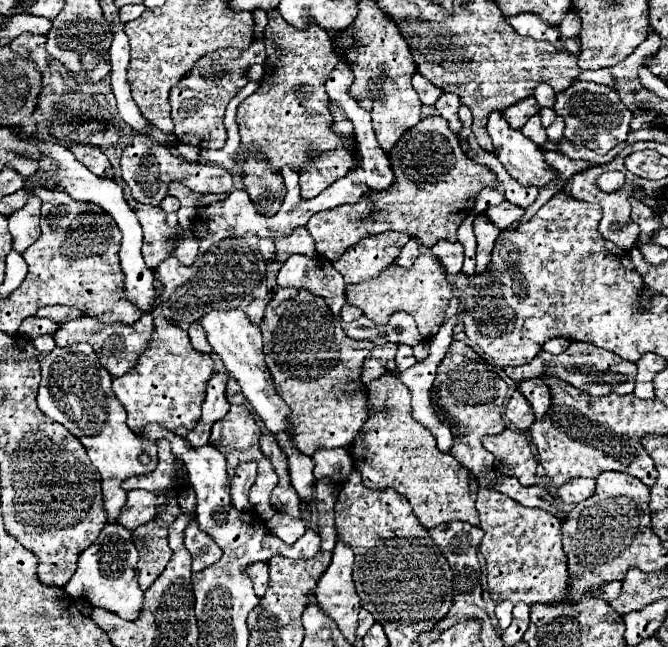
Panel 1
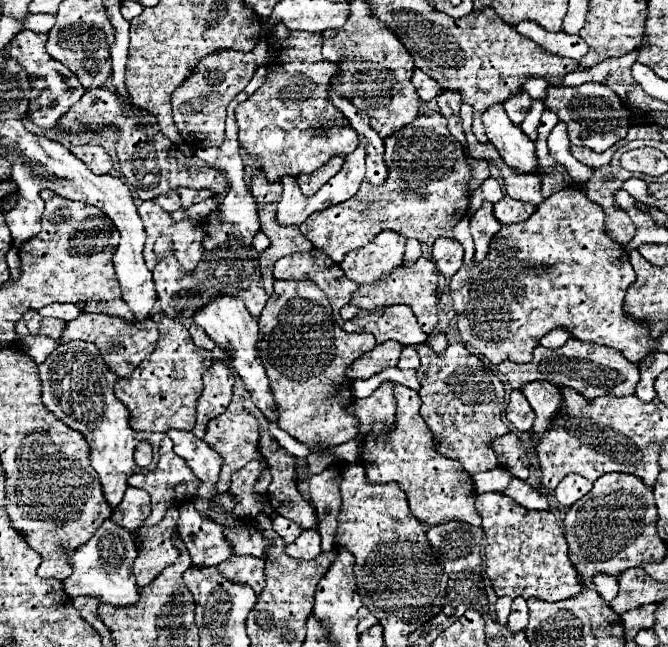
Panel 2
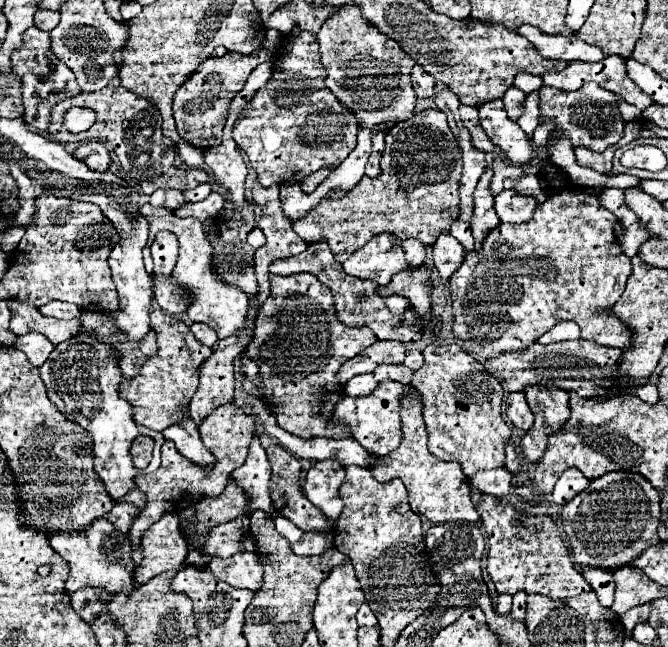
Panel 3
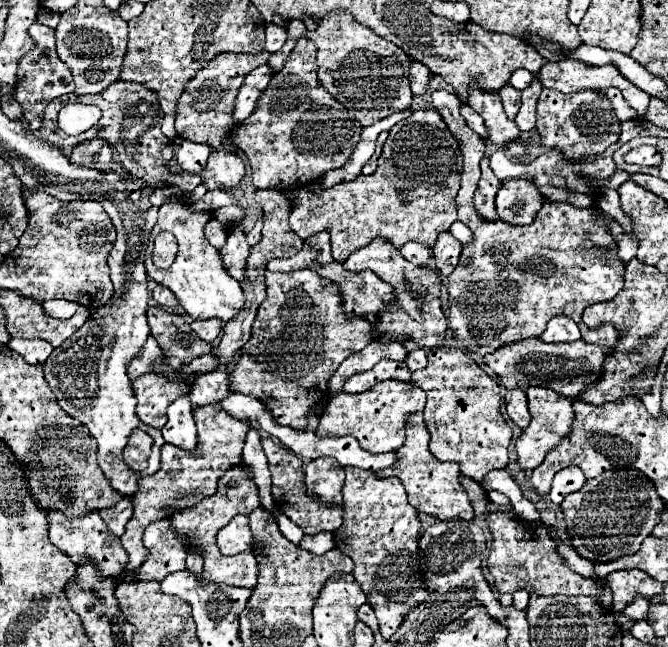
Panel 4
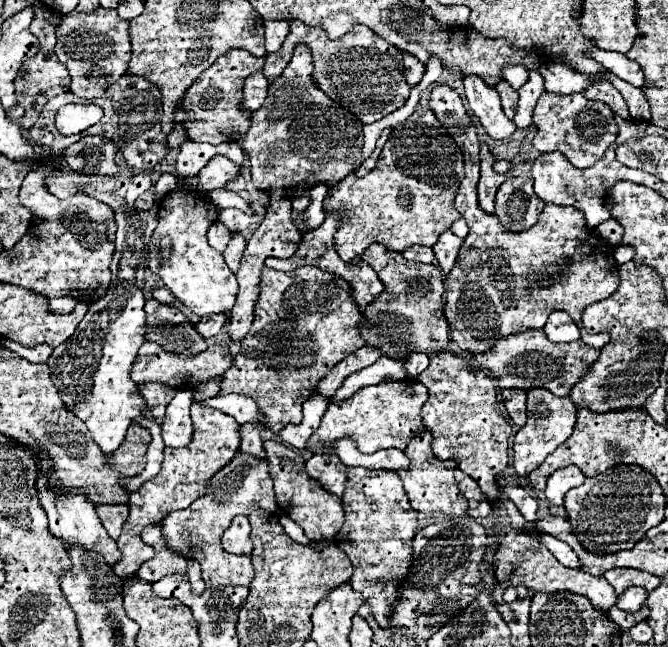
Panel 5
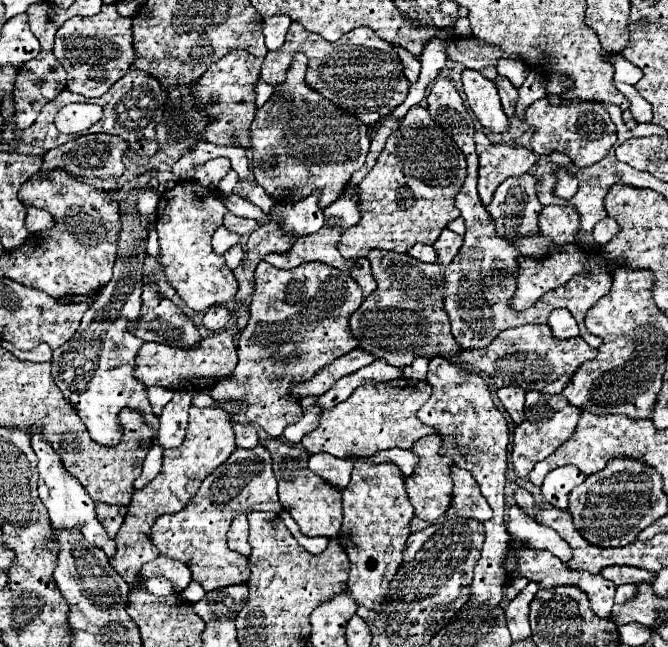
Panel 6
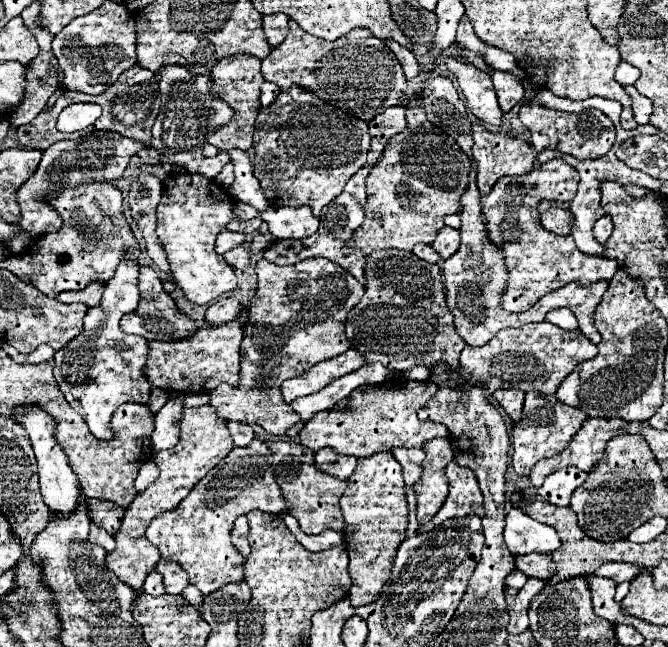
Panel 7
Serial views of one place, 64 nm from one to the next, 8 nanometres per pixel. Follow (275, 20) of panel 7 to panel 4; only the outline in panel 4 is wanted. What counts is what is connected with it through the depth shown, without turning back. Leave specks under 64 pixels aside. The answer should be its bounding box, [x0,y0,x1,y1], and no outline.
[265,24,287,52]

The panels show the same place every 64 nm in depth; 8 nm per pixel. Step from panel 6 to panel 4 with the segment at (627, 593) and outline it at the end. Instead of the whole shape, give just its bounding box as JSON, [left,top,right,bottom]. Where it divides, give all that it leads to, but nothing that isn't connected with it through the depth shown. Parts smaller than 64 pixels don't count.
[624,596,648,622]

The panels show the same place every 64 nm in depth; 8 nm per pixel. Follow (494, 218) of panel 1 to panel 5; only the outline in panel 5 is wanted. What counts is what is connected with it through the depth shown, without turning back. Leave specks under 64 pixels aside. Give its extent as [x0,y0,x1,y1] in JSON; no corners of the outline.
[496,178,544,232]

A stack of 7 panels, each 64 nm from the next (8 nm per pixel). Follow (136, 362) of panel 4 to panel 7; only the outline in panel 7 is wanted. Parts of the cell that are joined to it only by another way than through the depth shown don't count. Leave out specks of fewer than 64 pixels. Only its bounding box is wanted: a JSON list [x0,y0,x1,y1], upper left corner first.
[144,310,248,394]

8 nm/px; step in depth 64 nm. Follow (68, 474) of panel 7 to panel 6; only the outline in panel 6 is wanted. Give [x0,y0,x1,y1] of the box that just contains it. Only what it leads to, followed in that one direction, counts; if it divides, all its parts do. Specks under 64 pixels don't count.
[32,434,116,558]

